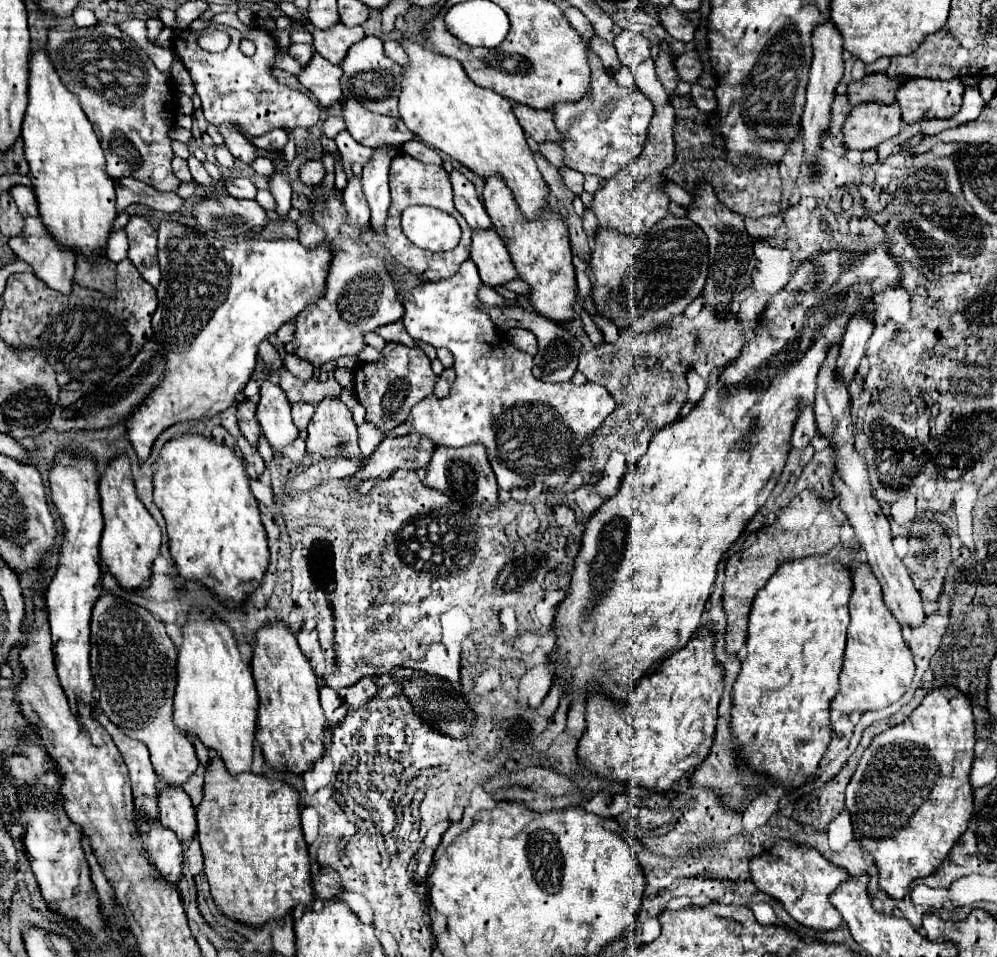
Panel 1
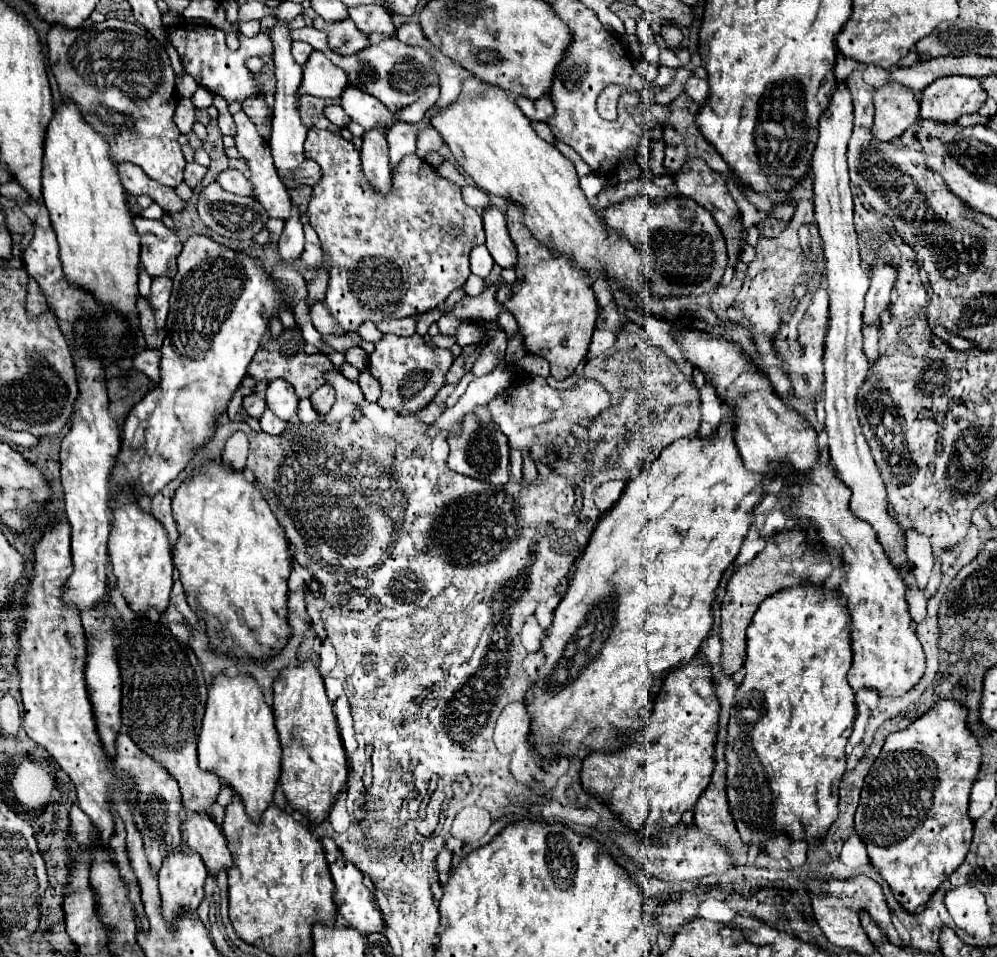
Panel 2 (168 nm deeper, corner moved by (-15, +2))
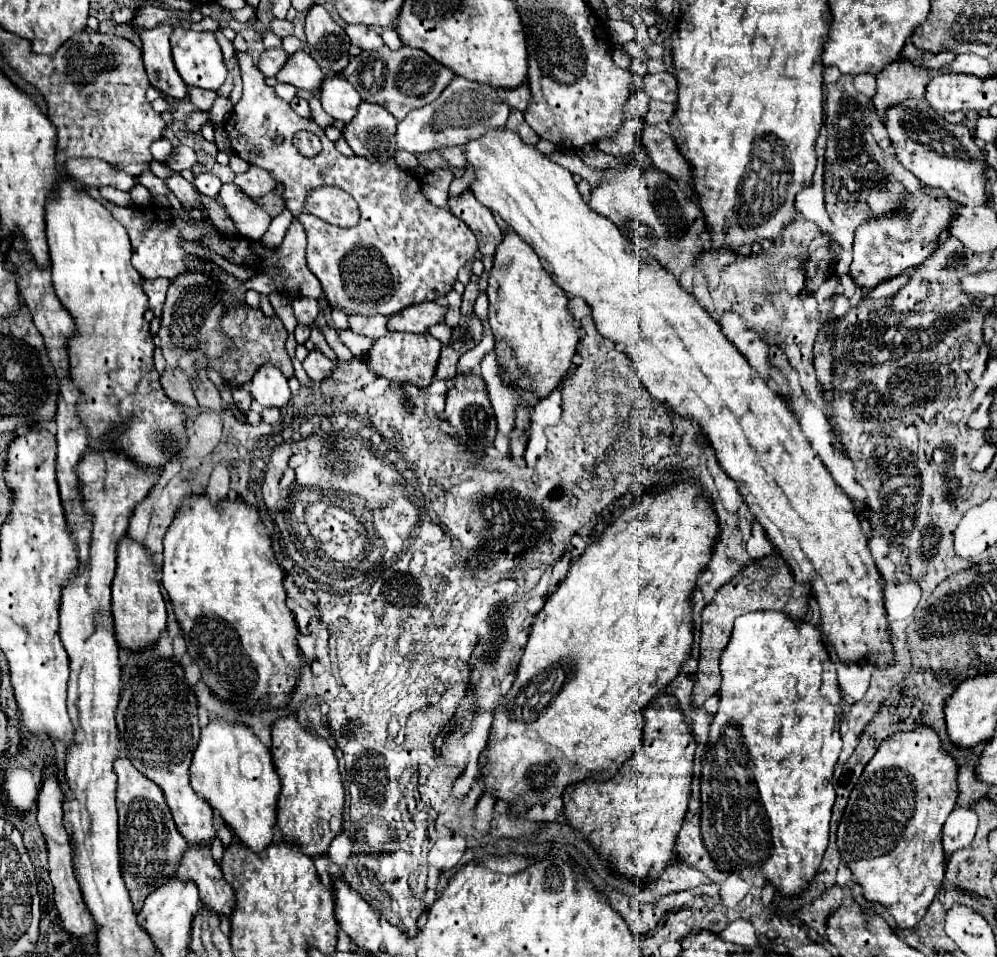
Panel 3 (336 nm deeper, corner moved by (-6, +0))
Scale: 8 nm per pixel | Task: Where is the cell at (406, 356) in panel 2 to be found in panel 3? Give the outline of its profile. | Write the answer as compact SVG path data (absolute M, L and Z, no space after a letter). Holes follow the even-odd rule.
M389 332L383 338L377 338L371 346L371 350L365 354L365 364L371 372L375 372L379 378L387 378L393 386L401 386L401 384L413 384L421 390L425 390L433 376L435 376L435 368L441 356L441 348L443 344L433 338L431 334L407 334L407 332Z

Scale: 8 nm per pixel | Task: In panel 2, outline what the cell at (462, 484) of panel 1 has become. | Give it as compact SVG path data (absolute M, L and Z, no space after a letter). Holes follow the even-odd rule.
M480 406L480 410L474 410L474 414L468 414L464 422L460 422L460 436L448 438L450 442L450 458L448 468L460 474L466 474L470 478L486 480L492 484L506 484L508 482L508 438L504 438L502 430L492 422L492 416L488 414L486 406Z

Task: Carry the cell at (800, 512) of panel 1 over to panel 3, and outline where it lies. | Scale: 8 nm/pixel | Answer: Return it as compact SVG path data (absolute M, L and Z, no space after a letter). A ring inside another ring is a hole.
M773 554L761 560L755 560L751 564L747 564L731 582L727 582L725 586L721 586L713 598L711 604L705 606L703 610L703 626L701 626L701 658L699 658L699 672L697 672L697 684L693 690L693 704L695 706L703 706L703 702L711 696L717 694L721 688L721 670L719 670L719 658L723 654L723 650L727 648L729 636L733 632L733 622L737 616L747 614L747 612L755 612L755 610L783 610L789 612L793 618L805 618L807 610L809 610L809 596L811 596L811 584L797 584L791 568L787 566L787 562L781 558L781 554L775 558Z

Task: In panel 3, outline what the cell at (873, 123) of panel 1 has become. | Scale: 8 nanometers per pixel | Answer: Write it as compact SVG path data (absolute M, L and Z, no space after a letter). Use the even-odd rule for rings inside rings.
M897 60L877 74L877 94L873 96L873 108L881 120L891 106L903 100L923 100L925 86L929 82L927 68L915 68L907 60Z

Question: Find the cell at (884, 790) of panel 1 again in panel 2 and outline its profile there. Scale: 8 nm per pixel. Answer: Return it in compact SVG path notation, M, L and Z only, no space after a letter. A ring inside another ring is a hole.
M942 700L908 728L890 734L866 776L856 810L854 832L866 844L872 866L878 868L880 876L894 892L894 898L910 914L916 914L930 902L938 886L950 878L970 850L974 822L968 820L968 798L980 770L980 756L976 736L966 728L964 706L952 700Z

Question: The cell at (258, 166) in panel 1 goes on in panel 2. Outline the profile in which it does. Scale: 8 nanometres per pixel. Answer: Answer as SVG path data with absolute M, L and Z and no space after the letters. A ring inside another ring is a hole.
M242 110L234 114L234 122L236 122L236 128L238 128L236 148L238 148L238 152L248 160L248 166L250 172L252 172L252 174L250 174L250 182L252 182L252 186L254 186L254 198L264 206L264 210L268 212L270 218L286 220L288 214L290 214L290 210L292 210L292 202L290 202L288 190L284 190L284 184L282 184L280 178L278 178L271 151L268 150L268 144L258 136L256 126L250 122L250 118L248 118Z

